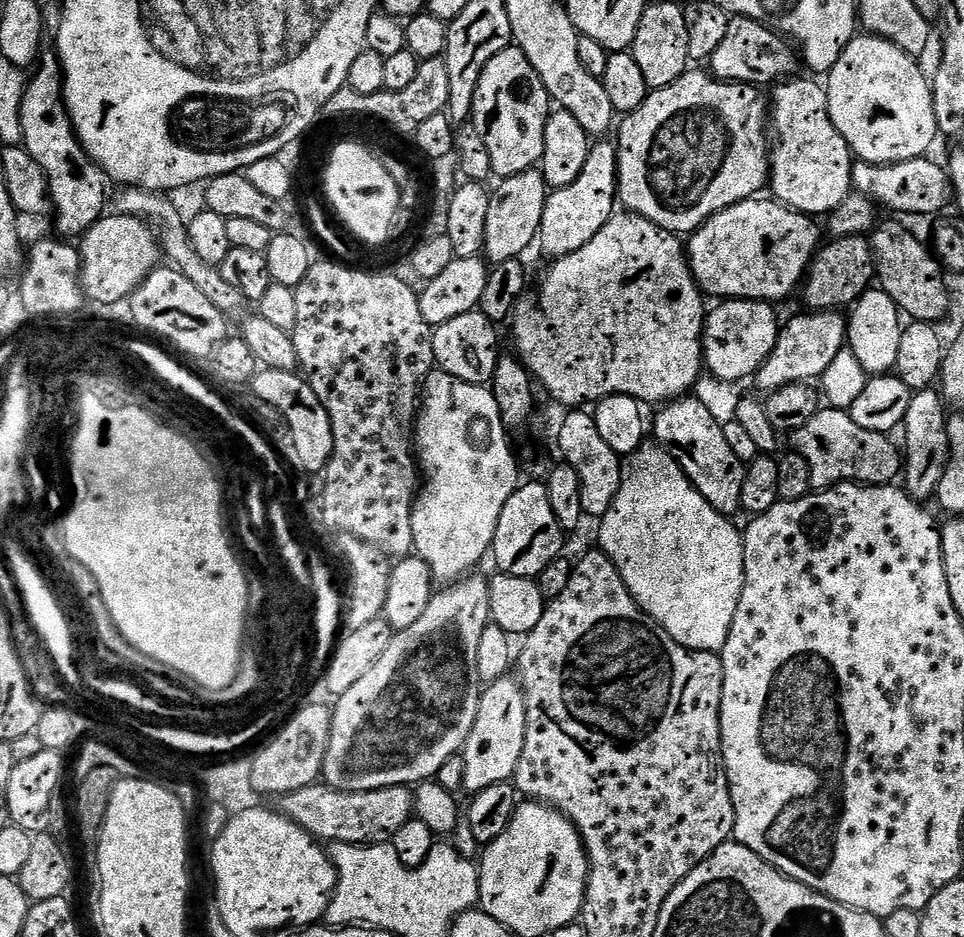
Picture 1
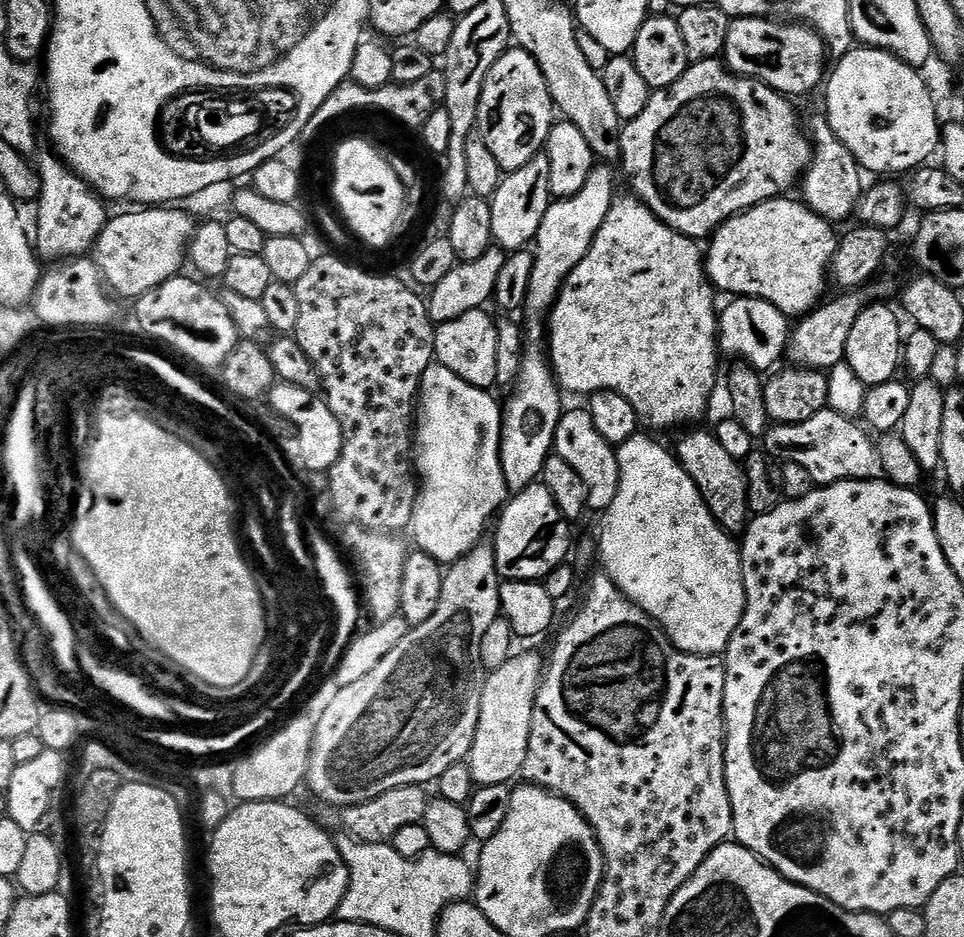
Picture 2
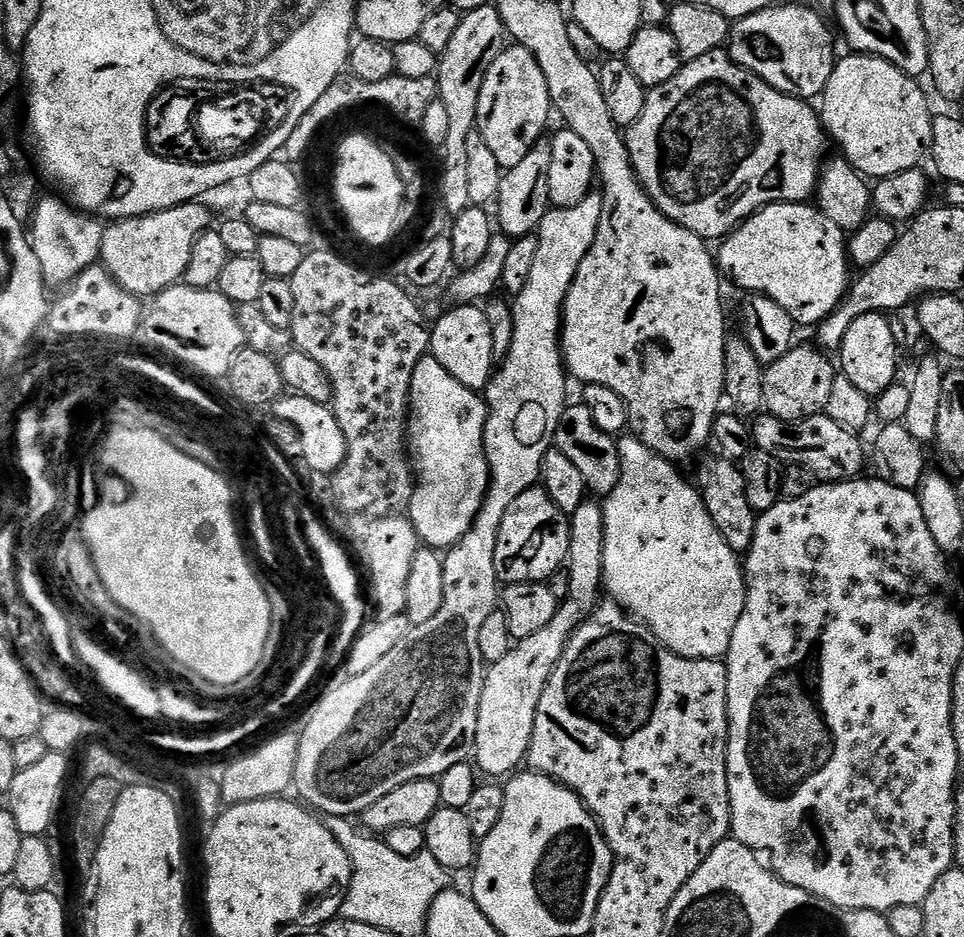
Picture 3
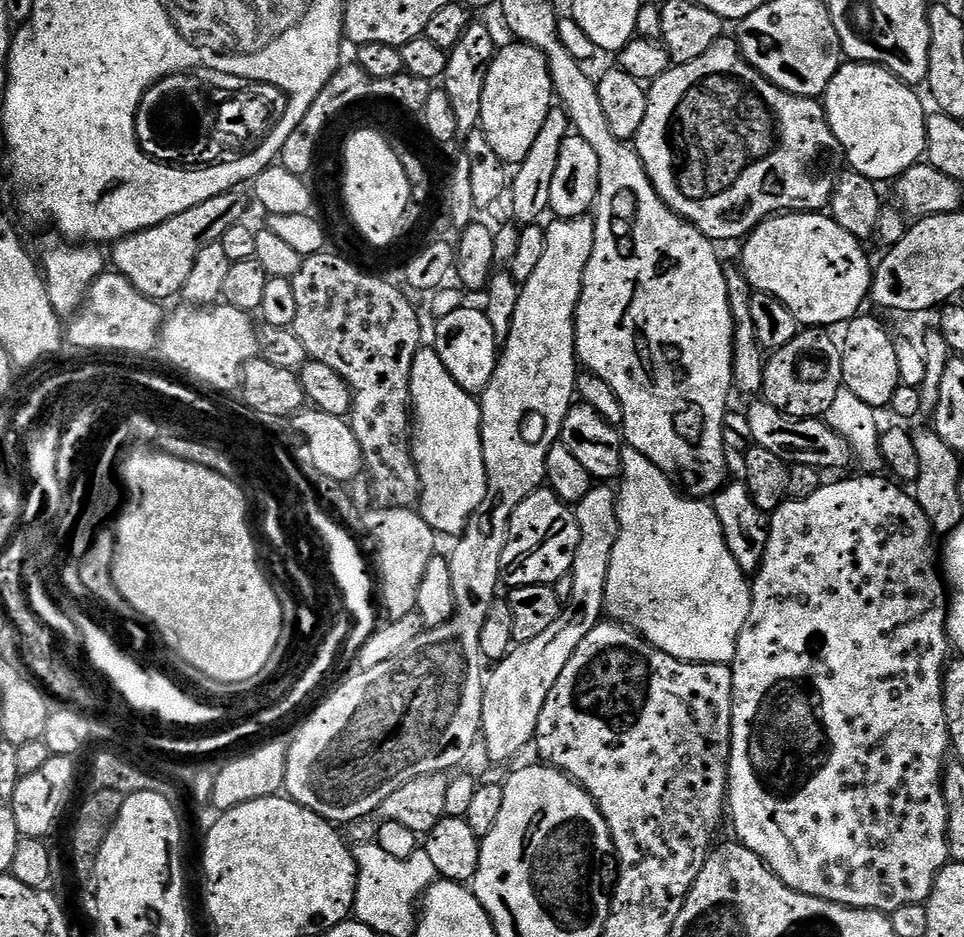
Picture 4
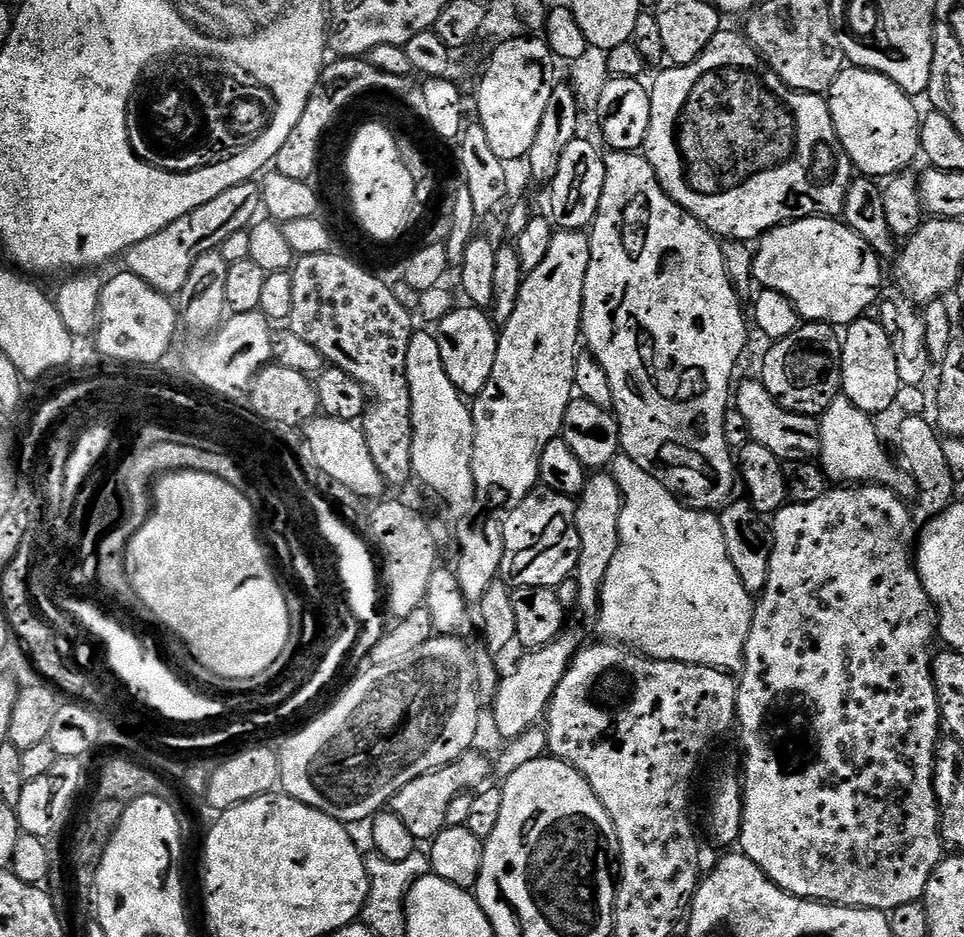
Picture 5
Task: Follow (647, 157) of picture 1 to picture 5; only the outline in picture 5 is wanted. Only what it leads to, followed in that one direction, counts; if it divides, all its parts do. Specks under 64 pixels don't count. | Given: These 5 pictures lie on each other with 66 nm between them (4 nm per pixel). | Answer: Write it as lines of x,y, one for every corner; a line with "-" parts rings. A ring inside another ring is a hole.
721,30
714,34
710,46
694,62
679,66
668,66
668,69
650,84
652,105
650,106
650,130
646,134
642,152
648,157
650,166
666,194
678,206
682,206
690,215
703,224
713,236
725,241
756,242
779,224
791,224
793,220
805,220
815,216
836,218
843,213
848,191
854,179
852,159
846,154
838,134
834,130
828,101
819,92
800,92
789,88
774,74
774,70
758,55
747,35

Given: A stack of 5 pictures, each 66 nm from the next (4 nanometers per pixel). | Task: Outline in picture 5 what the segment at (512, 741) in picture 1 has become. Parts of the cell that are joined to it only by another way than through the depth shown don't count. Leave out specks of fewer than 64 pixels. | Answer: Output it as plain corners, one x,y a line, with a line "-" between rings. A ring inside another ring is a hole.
600,470
589,475
586,486
576,500
576,525
580,539
580,557
576,563
574,578
578,582
578,608
584,611
589,618
595,617
600,610
600,591
606,578
606,570
610,570
610,562
614,562
614,554
620,545
620,515
624,505
624,496
615,478
607,471
-
565,627
560,635
555,636
546,646
529,651
516,664
512,676
505,675
500,681
500,688
491,705
492,716
496,719
496,728
505,737
505,741
516,740
527,728
533,727
536,720
548,711
554,690
558,690
558,682
571,666
572,659
585,643
584,632
580,628

